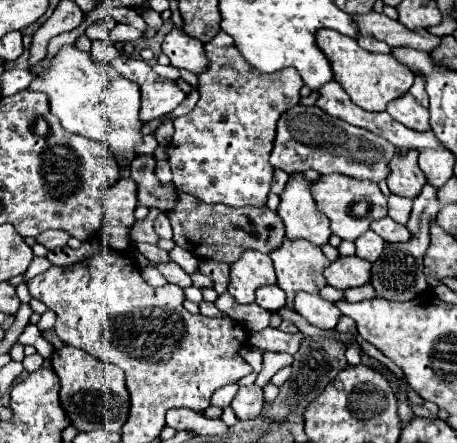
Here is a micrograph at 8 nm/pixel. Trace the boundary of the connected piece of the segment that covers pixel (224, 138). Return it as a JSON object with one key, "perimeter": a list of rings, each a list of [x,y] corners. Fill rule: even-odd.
{"perimeter":[[[218,32],[204,50],[210,66],[198,76],[200,100],[190,114],[174,120],[176,132],[166,148],[172,166],[172,182],[177,189],[206,204],[266,206],[274,174],[268,158],[274,146],[276,124],[282,112],[288,112],[298,104],[300,88],[304,86],[302,78],[294,68],[272,74],[258,72],[242,60],[238,48],[234,48],[234,40],[230,40],[226,32]]]}

